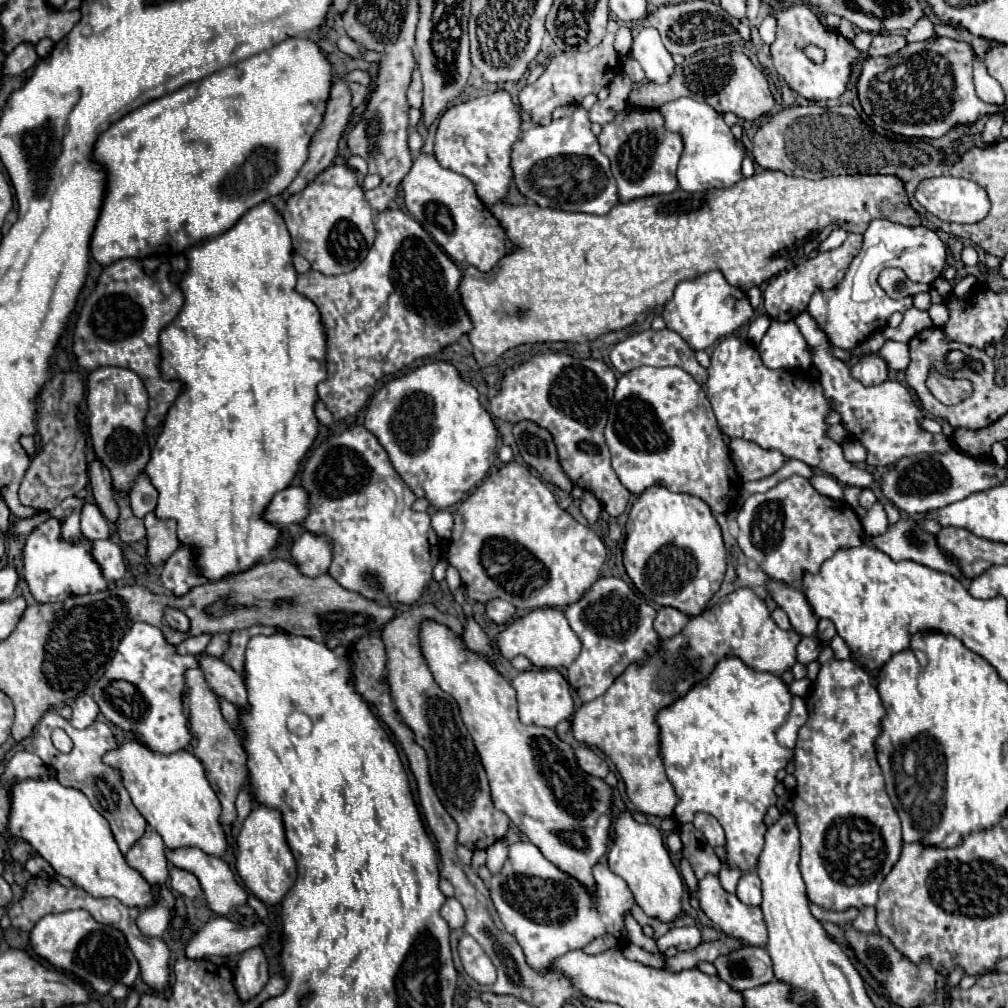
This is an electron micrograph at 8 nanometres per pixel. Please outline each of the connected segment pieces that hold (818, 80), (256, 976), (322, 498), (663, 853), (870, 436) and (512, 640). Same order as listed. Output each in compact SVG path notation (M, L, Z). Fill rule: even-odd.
M792 5L776 11L776 41L770 45L770 53L774 59L776 73L790 85L790 89L794 89L806 99L816 101L838 99L846 89L852 63L858 59L856 47L838 31L824 27L808 5ZM808 45L824 49L826 57L822 63L814 63L806 57L804 49Z
M262 947L246 949L238 961L234 971L234 985L242 1001L252 999L268 981L268 963Z
M354 425L342 433L330 433L326 441L308 451L298 469L296 481L308 493L310 513L302 521L302 527L332 541L332 565L328 569L332 579L344 589L376 603L414 605L424 597L432 583L432 569L440 559L440 543L430 527L430 515L412 511L416 495L392 469L388 453L384 453L384 447L372 433L362 425Z
M622 813L616 821L614 833L616 835L608 851L610 871L620 875L628 883L636 903L644 909L644 913L648 913L648 917L656 917L664 923L676 921L676 917L680 917L682 913L684 883L670 861L670 855L662 843L660 831L654 825L636 823L630 813Z
M800 313L794 323L798 325L800 333L808 341L812 349L814 367L820 371L820 385L824 389L824 395L834 401L834 409L842 415L842 423L848 429L852 437L856 437L866 449L870 465L894 465L900 457L910 457L916 453L944 453L950 449L950 439L946 435L934 435L920 429L918 421L922 419L920 409L914 405L910 393L906 387L902 387L898 381L884 381L880 385L864 387L860 381L852 377L848 371L848 365L840 359L836 359L830 351L830 341L820 329L818 321L808 313Z
M540 607L524 617L514 619L512 623L506 625L504 631L498 633L496 645L500 649L500 655L506 657L508 661L514 659L516 655L524 655L532 661L534 667L538 669L560 669L560 667L570 667L572 661L580 653L580 639L568 625L568 619L560 609L554 607Z

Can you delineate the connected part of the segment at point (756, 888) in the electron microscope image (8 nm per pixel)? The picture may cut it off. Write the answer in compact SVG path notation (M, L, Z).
M744 873L738 881L736 895L742 903L746 905L760 905L762 895L760 895L760 879L756 873Z

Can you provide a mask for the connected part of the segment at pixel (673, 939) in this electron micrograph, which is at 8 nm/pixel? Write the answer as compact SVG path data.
M674 927L666 935L660 937L660 949L666 951L668 947L676 947L678 951L694 949L700 945L700 929L698 927Z

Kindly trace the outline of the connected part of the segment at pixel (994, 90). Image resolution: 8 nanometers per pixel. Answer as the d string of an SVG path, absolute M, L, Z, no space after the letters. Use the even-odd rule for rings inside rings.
M978 57L974 63L974 83L976 83L976 95L984 103L998 103L998 105L1004 103L1004 91L1002 91L1000 83L986 73L986 67L984 67L982 59L978 59Z

